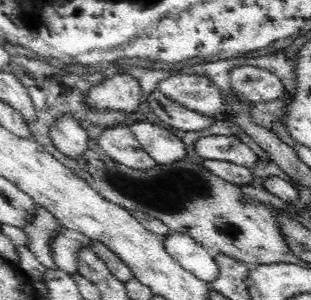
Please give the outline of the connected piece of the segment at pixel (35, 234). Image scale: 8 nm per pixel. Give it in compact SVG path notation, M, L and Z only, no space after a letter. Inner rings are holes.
M39 207L38 216L34 217L26 228L23 228L24 235L26 235L25 245L46 268L56 268L52 251L50 251L50 240L56 236L56 230L61 227L52 213L44 207Z

